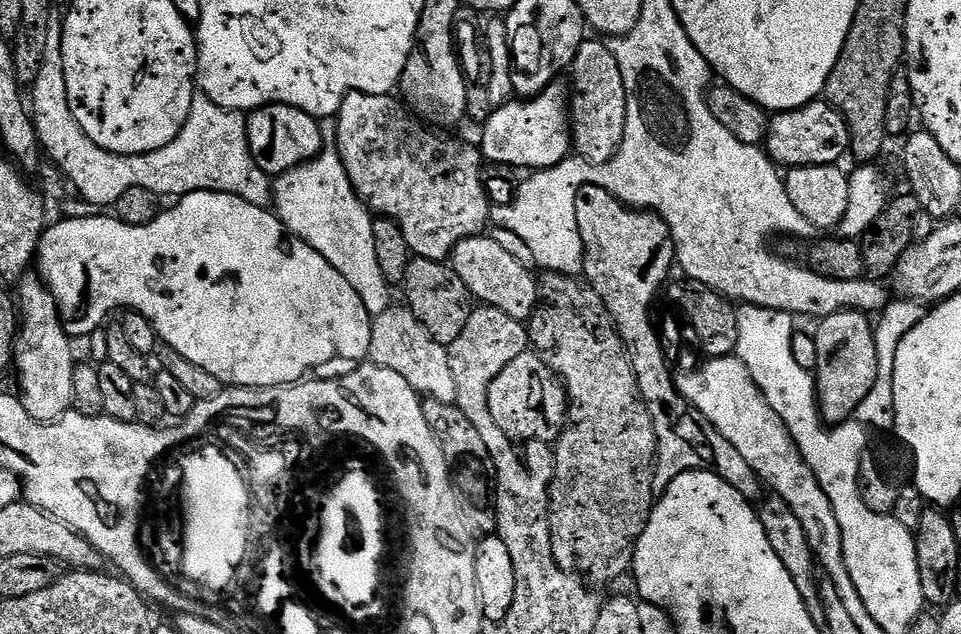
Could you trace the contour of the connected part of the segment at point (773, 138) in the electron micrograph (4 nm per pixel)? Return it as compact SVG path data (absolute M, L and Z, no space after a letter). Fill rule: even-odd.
M827 99L811 100L806 106L777 112L768 126L766 151L772 163L785 169L802 166L836 166L850 152L850 130L846 118Z

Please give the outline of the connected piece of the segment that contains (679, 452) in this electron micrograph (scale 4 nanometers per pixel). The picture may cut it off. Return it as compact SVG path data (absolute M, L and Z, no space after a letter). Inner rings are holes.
M584 184L578 190L574 202L576 211L576 230L579 243L582 245L582 276L592 289L602 298L606 310L614 318L616 328L624 340L624 348L628 351L628 357L632 359L632 369L638 382L638 390L644 401L648 403L648 409L654 422L656 431L656 468L654 482L651 483L653 497L659 498L683 472L694 472L697 470L714 470L717 476L730 482L734 490L738 490L749 502L756 502L761 499L760 488L762 481L756 472L718 434L718 430L699 410L680 393L677 381L672 380L672 372L668 369L668 360L664 357L665 345L660 342L660 333L657 325L652 324L652 312L648 307L656 300L660 287L669 283L668 275L676 264L676 244L672 240L672 232L668 223L657 216L654 212L641 210L636 206L629 206L625 201L614 198L601 184Z

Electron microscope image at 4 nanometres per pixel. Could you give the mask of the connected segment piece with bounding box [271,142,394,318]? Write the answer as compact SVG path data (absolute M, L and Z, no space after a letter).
M335 142L325 143L313 160L273 179L271 207L293 236L318 250L318 254L358 290L362 306L366 306L371 316L380 316L393 307L393 289L382 274L382 266L378 266L378 254L374 254L373 213L354 190Z

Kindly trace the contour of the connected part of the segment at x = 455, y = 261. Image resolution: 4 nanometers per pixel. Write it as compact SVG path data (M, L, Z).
M481 234L459 240L452 250L450 263L458 278L466 282L469 292L481 305L502 310L515 320L527 322L532 319L532 312L540 299L537 277L532 277L533 273L524 268L518 258L502 250L491 235Z

